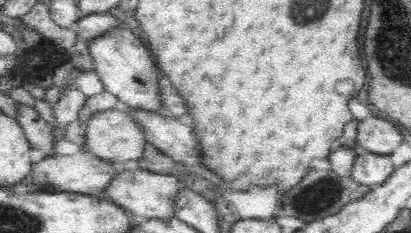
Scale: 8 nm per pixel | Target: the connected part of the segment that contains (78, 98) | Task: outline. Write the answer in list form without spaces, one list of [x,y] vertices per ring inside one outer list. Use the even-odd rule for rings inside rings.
[[[66,89],[62,99],[54,105],[54,115],[56,115],[56,129],[54,129],[54,135],[56,135],[56,143],[60,139],[66,139],[66,127],[74,121],[78,121],[82,109],[86,107],[86,97],[84,93],[80,93],[78,89]]]

